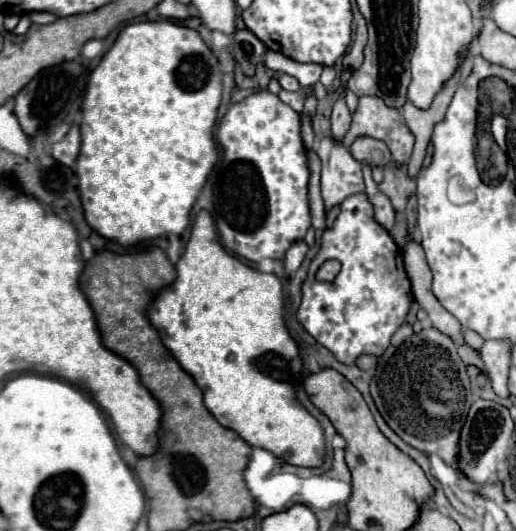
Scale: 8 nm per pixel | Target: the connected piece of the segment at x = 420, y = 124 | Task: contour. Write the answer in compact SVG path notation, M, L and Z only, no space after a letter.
M462 59L458 69L454 71L454 75L444 83L444 87L434 97L434 103L428 109L418 109L412 103L406 103L406 107L402 107L402 111L400 111L402 117L404 117L404 123L408 125L408 129L412 131L412 135L416 139L414 153L410 157L410 163L408 163L410 177L416 177L420 167L422 167L422 161L426 157L426 147L428 147L430 137L432 137L434 123L438 123L438 119L442 119L442 115L446 113L446 107L450 105L450 99L452 99L458 83L462 79L464 65L466 65L466 59Z

